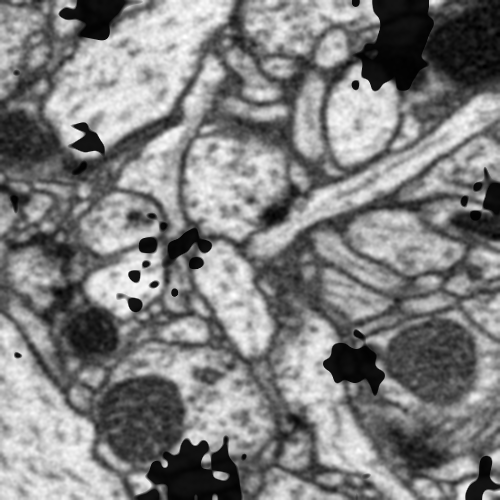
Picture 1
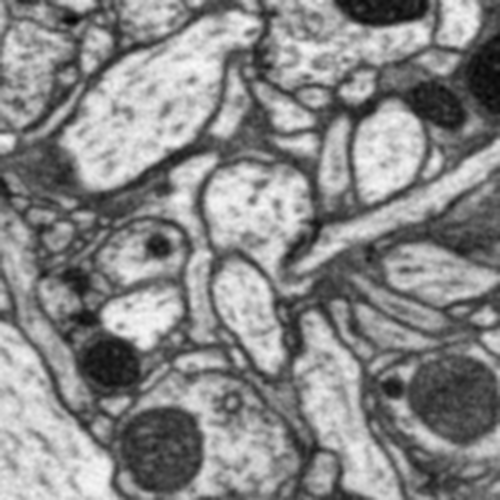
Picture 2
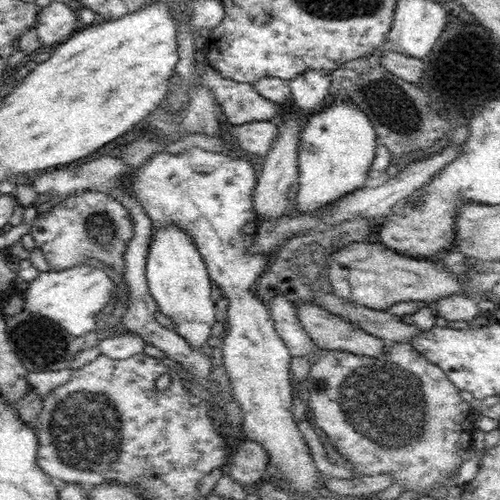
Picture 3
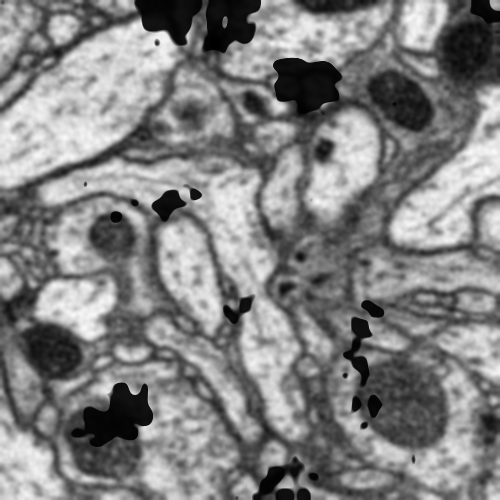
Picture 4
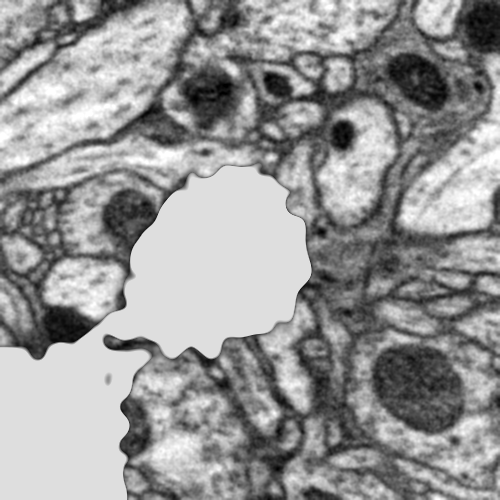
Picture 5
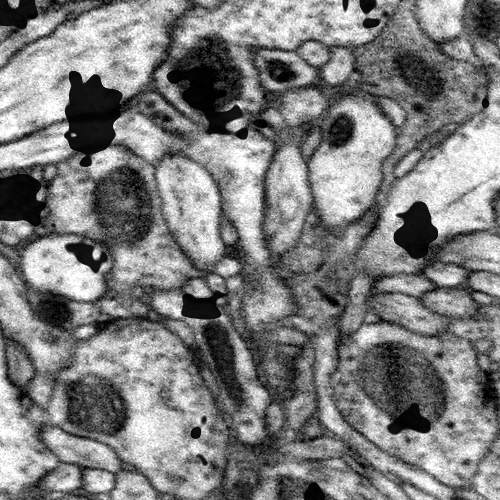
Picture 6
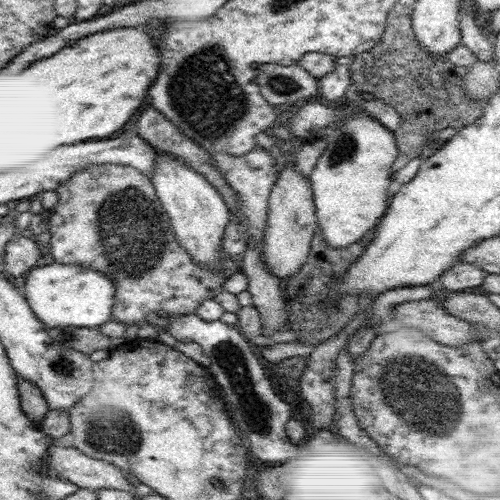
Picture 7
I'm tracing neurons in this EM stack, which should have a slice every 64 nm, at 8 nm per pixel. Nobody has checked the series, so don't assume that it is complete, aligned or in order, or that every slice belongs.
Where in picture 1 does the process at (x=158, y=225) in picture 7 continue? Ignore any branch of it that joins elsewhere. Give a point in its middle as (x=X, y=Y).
(x=119, y=221)

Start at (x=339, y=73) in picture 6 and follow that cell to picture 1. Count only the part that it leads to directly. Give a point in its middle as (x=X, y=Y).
(x=335, y=51)

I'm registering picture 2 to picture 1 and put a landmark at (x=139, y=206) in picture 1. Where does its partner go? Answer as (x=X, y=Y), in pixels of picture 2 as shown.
(x=165, y=233)

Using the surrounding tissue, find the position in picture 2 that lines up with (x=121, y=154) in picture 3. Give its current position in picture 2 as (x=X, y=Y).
(x=173, y=174)

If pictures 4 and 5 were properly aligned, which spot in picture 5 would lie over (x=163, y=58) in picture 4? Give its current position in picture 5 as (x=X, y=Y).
(x=181, y=37)

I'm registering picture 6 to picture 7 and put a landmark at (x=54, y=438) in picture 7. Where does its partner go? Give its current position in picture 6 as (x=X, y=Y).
(x=35, y=411)

